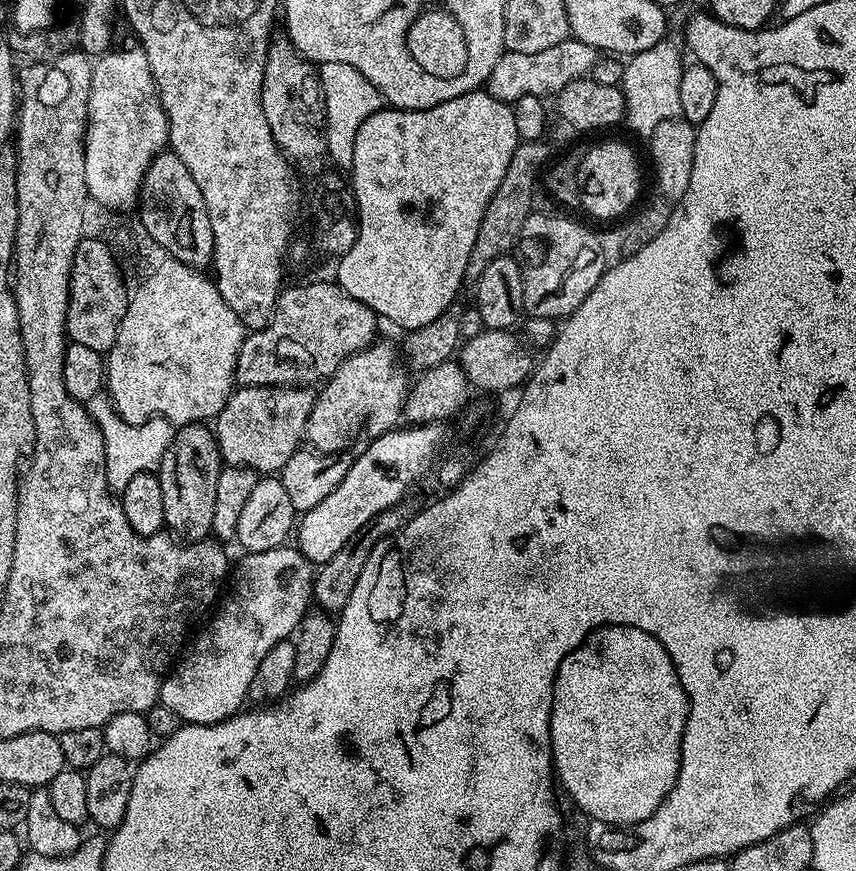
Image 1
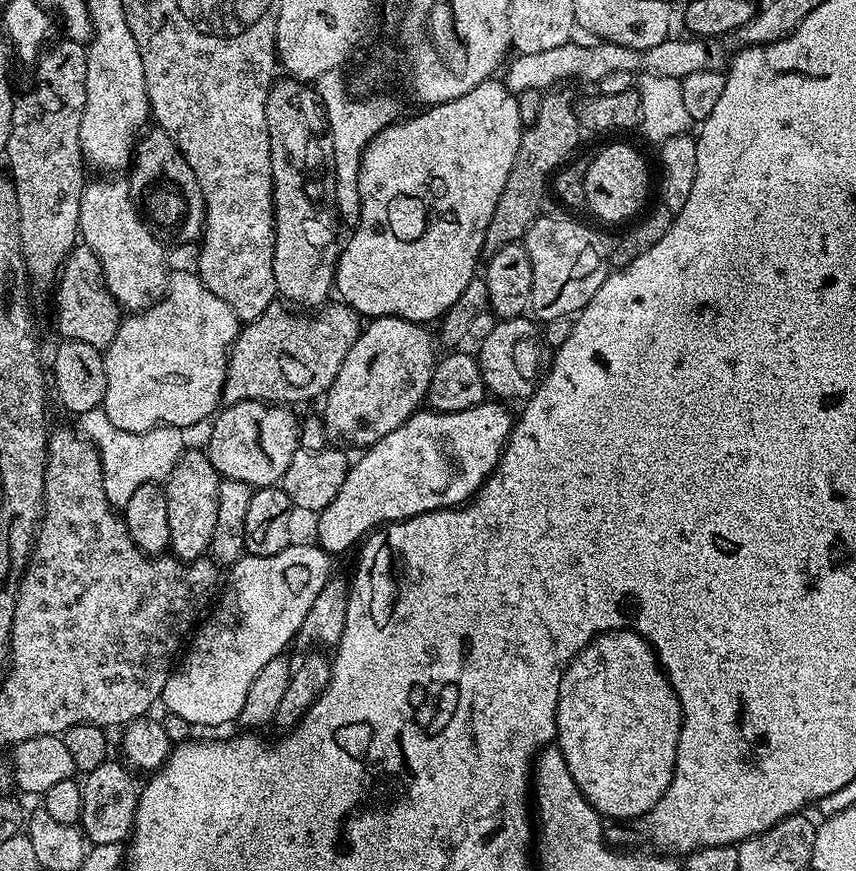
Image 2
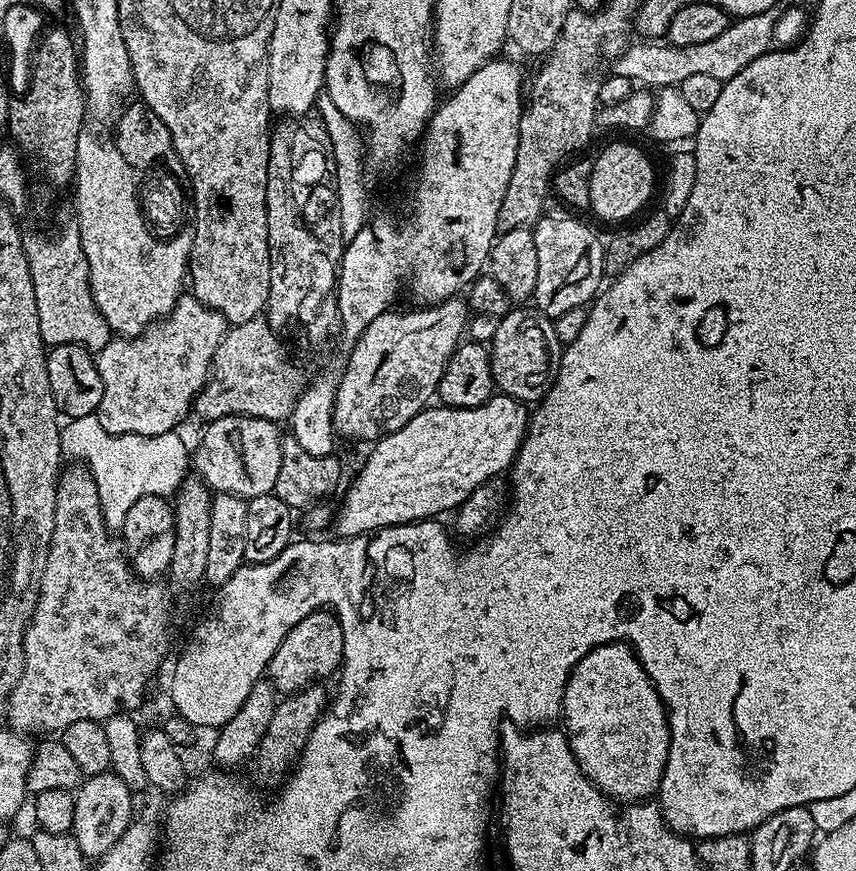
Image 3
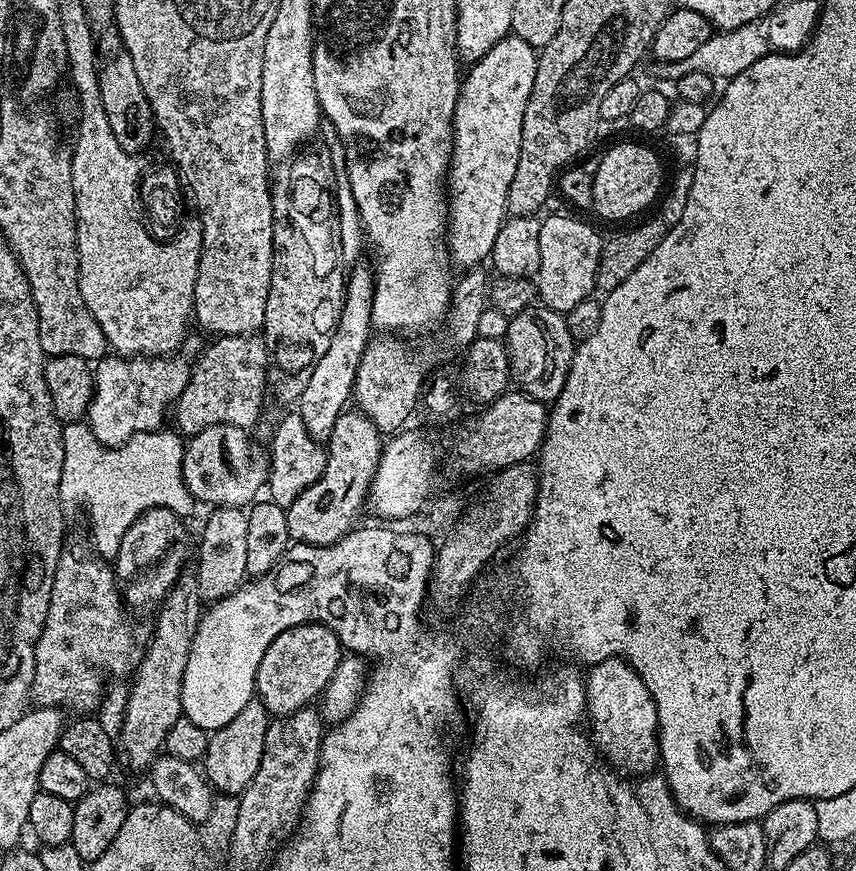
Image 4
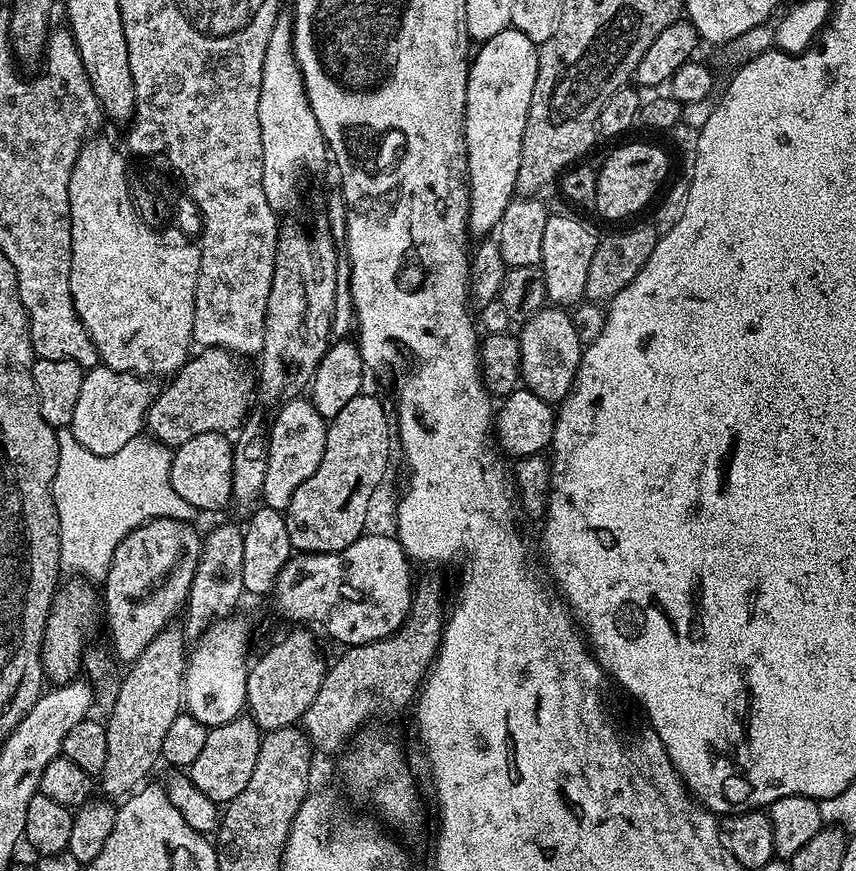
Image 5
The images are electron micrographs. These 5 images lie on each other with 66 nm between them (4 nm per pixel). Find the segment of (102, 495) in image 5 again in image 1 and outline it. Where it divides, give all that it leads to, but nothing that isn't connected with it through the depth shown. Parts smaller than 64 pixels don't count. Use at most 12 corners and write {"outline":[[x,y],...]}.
{"outline":[[107,395],[86,402],[106,446],[106,478],[122,490],[156,472],[174,435],[163,416],[128,424]]}

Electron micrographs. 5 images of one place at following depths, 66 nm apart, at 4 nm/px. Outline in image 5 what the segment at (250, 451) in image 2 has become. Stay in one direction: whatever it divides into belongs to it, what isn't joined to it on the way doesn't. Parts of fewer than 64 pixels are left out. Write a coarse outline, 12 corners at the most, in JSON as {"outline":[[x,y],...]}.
{"outline":[[233,441],[175,445],[174,494],[201,513],[229,507]]}

